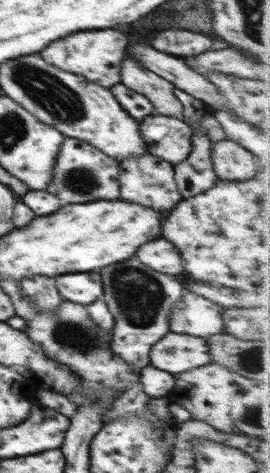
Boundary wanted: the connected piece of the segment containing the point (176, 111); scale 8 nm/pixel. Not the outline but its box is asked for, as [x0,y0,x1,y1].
[120,56,183,118]

